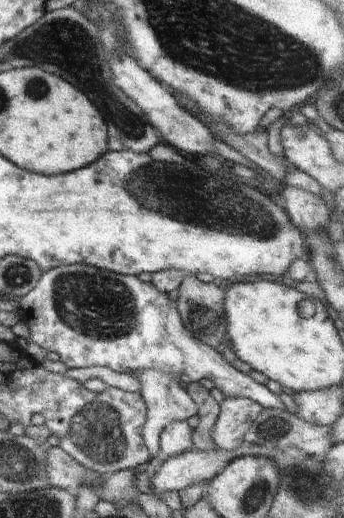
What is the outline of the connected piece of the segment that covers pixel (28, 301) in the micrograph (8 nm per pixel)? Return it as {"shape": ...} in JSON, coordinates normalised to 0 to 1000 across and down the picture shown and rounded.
{"shape":[[[238,508],[180,510],[145,523],[125,523],[99,558],[47,579],[61,618],[87,639],[78,658],[128,670],[134,678],[169,681],[198,710],[297,707],[343,720],[390,722],[436,712],[494,716],[517,726],[541,720],[558,737],[610,732],[657,768],[712,766],[773,790],[837,790],[855,795],[852,782],[826,764],[794,761],[767,741],[753,741],[721,722],[680,710],[625,672],[564,654],[529,624],[512,583],[485,566],[459,562],[442,544],[413,544],[401,533],[343,531]]]}

